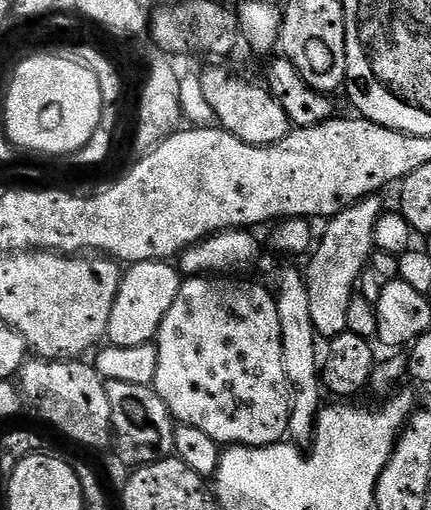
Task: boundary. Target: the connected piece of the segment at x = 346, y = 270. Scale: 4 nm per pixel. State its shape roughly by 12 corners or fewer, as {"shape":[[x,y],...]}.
{"shape":[[381,197],[325,223],[304,266],[312,324],[347,333],[354,285],[376,249]]}

